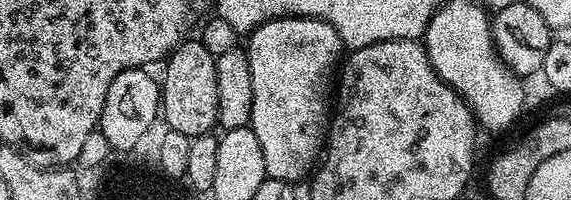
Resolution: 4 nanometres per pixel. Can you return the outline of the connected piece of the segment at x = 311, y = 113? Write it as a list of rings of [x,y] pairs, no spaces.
[[[289,16],[261,23],[251,30],[246,41],[245,52],[249,69],[253,71],[253,111],[249,128],[257,135],[257,143],[261,143],[265,171],[273,179],[299,183],[303,176],[306,178],[316,168],[325,149],[333,116],[333,82],[345,53],[344,43],[327,21],[316,17]]]

